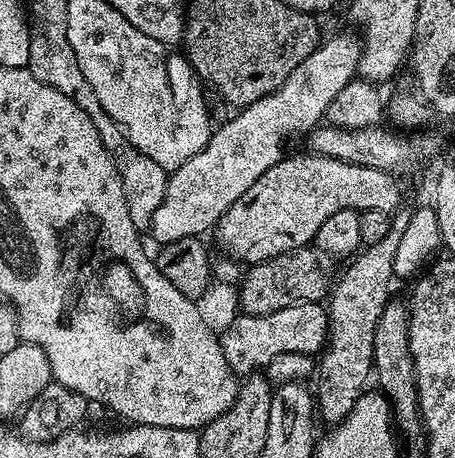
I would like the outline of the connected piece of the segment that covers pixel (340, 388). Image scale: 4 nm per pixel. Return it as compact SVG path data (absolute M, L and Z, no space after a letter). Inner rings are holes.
M394 231L387 233L386 236L379 237L374 244L366 243L346 263L350 264L346 266L345 273L342 274L341 281L337 284L337 289L334 290L333 288L331 295L328 297L329 345L326 346L325 353L321 356L321 362L319 358L319 367L315 372L315 381L317 380L315 408L319 413L320 419L322 416L326 420L326 425L332 426L340 422L352 410L354 403L366 389L368 384L365 383L371 380L371 373L373 372L373 335L386 304L390 303L389 287L395 283L393 266L395 264L397 237L398 233Z

